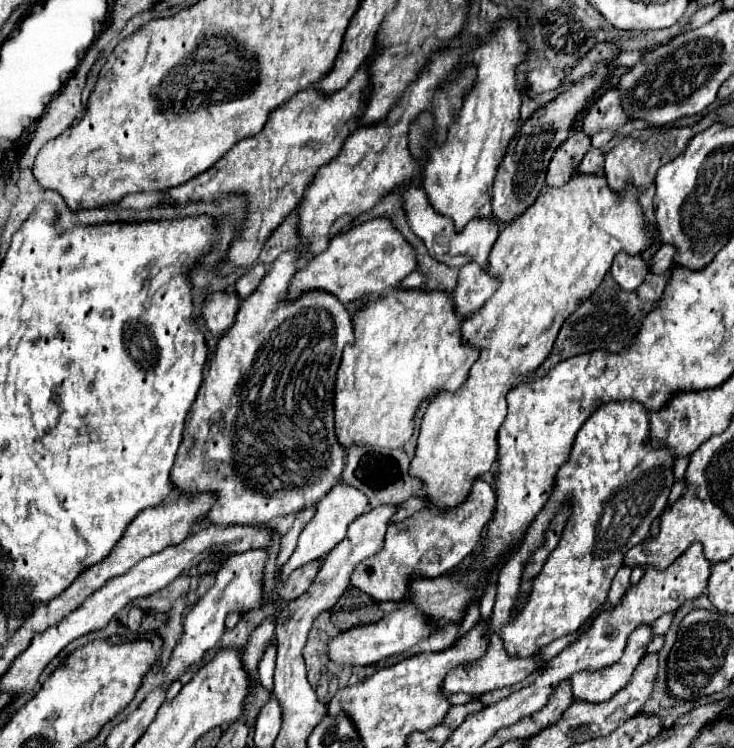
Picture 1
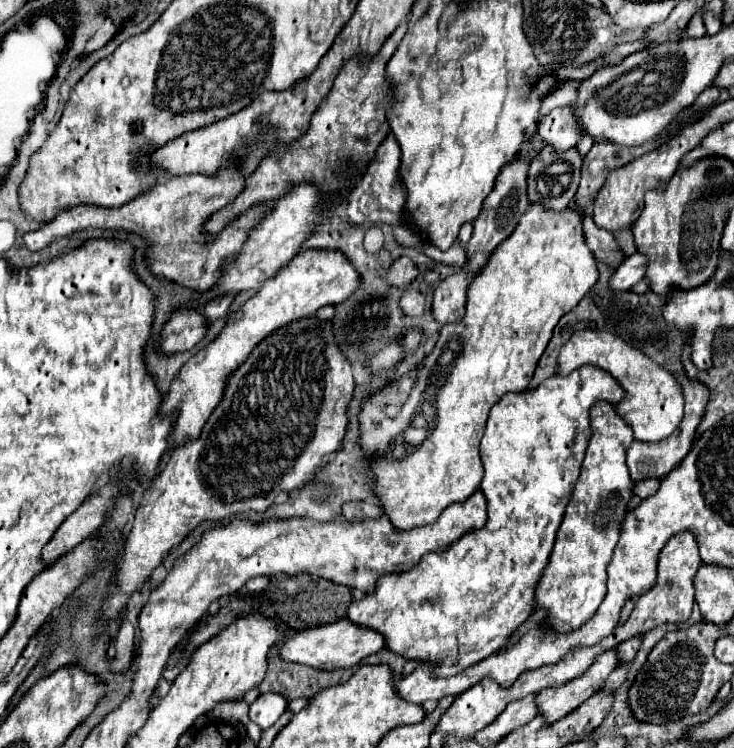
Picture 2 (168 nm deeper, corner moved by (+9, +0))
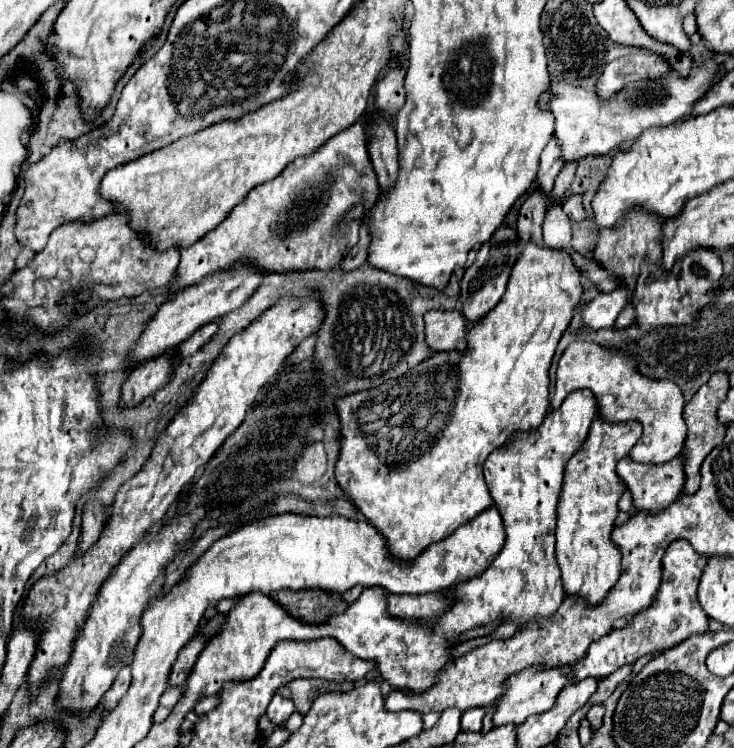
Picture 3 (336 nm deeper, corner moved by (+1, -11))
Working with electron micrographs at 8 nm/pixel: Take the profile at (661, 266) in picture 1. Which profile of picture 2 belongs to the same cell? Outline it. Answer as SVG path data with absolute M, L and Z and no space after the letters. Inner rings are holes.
M633 253L629 259L625 259L617 271L613 273L613 277L609 279L609 287L613 291L627 291L631 289L637 281L641 281L645 277L645 259L641 253Z

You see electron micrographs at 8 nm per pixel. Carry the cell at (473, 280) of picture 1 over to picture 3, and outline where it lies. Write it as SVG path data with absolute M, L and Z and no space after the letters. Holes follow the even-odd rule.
M429 310L425 314L425 338L429 346L439 350L465 350L467 348L467 320L461 310Z

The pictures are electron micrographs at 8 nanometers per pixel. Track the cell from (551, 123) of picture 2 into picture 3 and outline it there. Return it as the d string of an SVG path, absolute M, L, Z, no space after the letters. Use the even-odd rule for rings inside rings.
M551 138L541 154L541 166L537 174L537 188L541 188L545 194L553 190L553 182L559 176L561 168L565 166L565 160L561 156L561 144L557 138Z

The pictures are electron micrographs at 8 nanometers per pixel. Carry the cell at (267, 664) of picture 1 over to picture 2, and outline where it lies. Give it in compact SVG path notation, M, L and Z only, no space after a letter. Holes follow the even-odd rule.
M261 693L249 707L249 719L261 729L271 727L287 709L287 699L279 693Z

